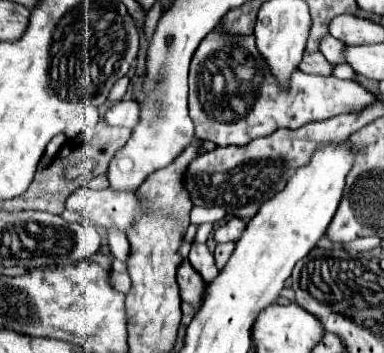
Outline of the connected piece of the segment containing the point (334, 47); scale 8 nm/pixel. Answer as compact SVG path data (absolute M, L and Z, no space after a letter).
M326 35L326 37L320 41L320 51L322 51L322 55L324 55L330 63L334 63L334 65L346 63L346 61L342 61L342 49L346 49L346 45L344 45L342 41L334 39L332 35Z

